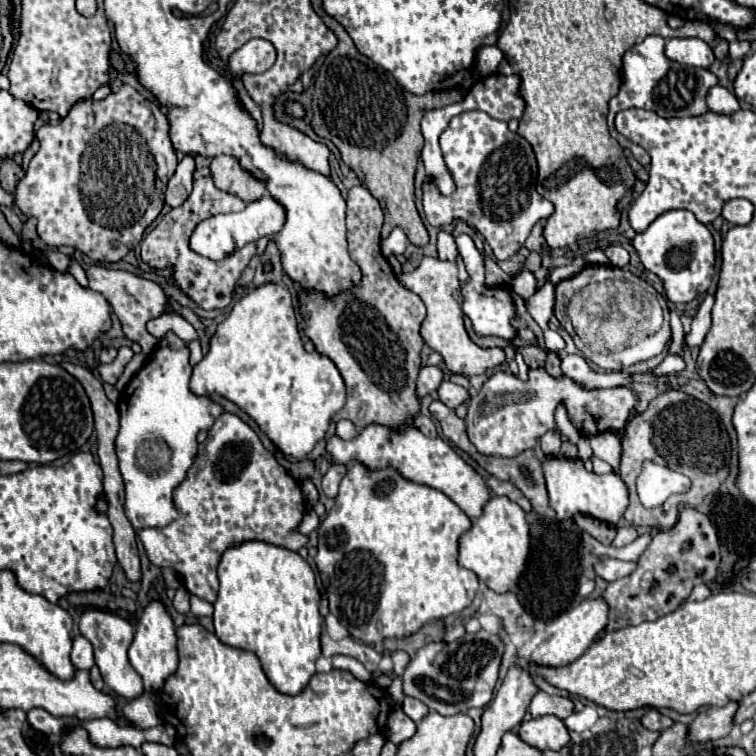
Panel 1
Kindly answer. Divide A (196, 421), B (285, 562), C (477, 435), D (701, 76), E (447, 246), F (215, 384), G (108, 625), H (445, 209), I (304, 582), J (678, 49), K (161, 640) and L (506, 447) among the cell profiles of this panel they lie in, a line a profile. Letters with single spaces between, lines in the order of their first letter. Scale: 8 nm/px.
A
B I
C L
D
E
F
G
H
J
K

